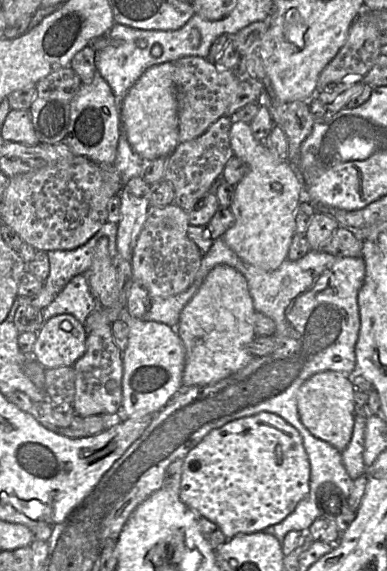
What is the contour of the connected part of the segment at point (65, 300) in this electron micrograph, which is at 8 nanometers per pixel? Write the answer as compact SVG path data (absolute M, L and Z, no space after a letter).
M79 274L42 309L43 323L58 314L71 314L84 324L89 314L97 307L98 300L90 290L86 274Z

